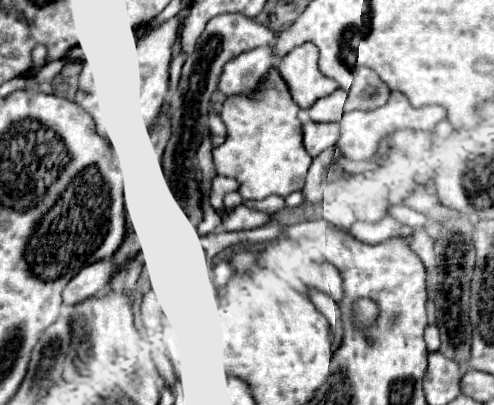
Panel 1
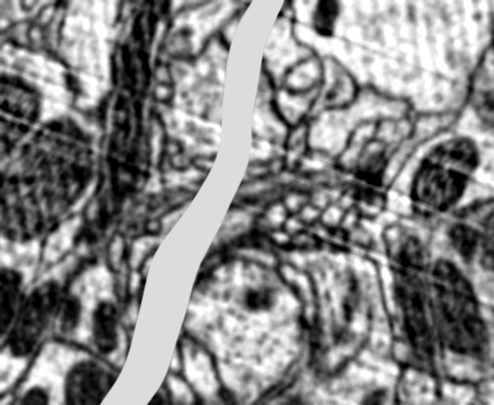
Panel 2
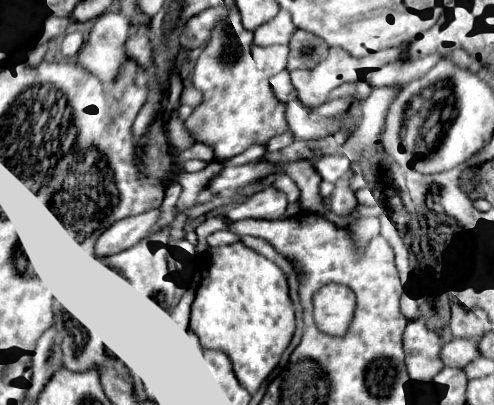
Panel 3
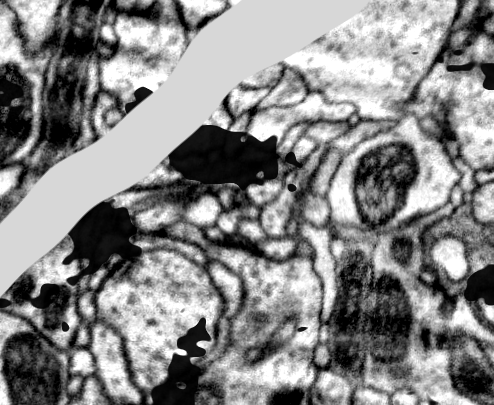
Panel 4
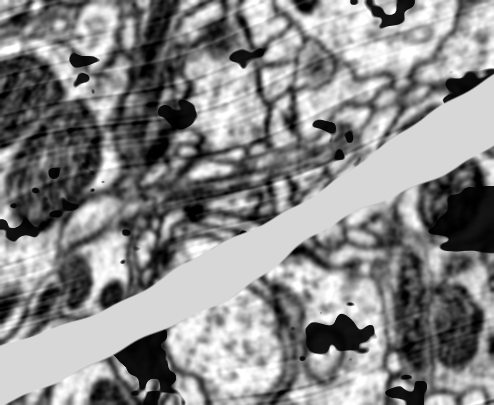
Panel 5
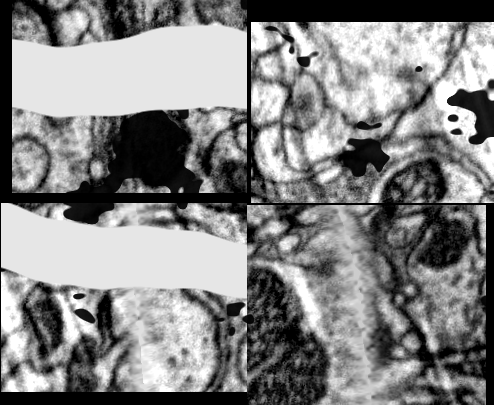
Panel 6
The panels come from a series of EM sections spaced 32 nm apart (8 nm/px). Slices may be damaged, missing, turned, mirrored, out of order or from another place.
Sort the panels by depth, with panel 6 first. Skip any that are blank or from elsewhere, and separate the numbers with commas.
6, 3, 5, 1, 4, 2

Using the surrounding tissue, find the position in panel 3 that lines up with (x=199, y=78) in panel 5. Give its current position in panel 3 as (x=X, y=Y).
(x=209, y=84)

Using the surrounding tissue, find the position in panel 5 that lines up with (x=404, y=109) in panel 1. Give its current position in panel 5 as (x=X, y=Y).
(x=349, y=81)

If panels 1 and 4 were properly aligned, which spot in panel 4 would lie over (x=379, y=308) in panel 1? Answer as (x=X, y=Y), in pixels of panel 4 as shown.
(x=271, y=322)

